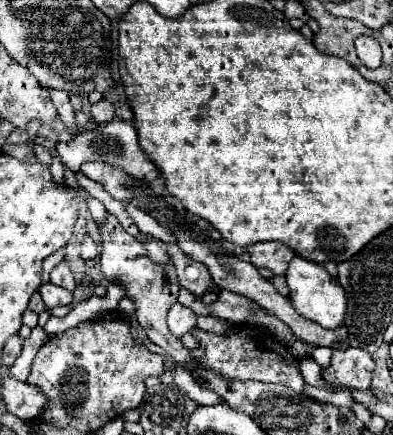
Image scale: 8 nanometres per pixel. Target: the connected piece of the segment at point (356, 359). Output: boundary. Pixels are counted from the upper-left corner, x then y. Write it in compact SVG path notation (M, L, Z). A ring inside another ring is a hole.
M346 348L346 350L334 350L330 366L322 368L322 380L334 388L358 388L368 390L370 380L374 372L372 356L366 354L366 350L358 348Z

